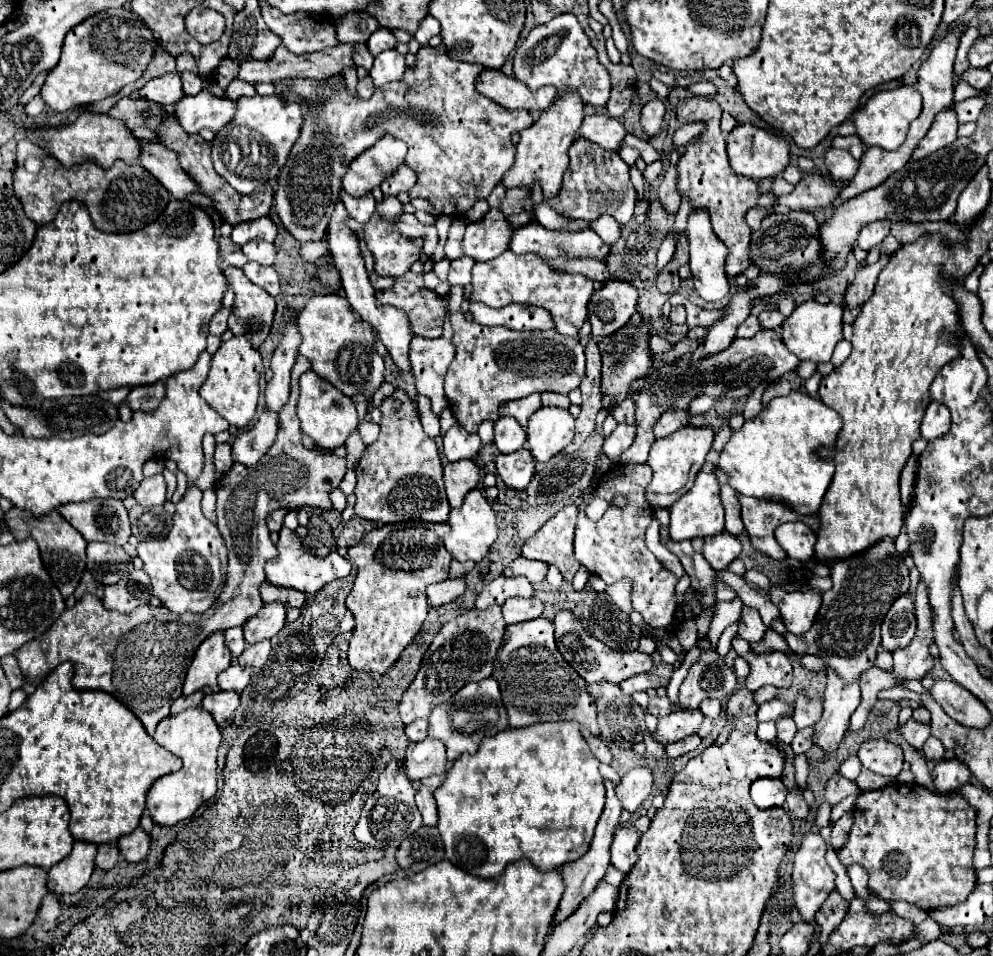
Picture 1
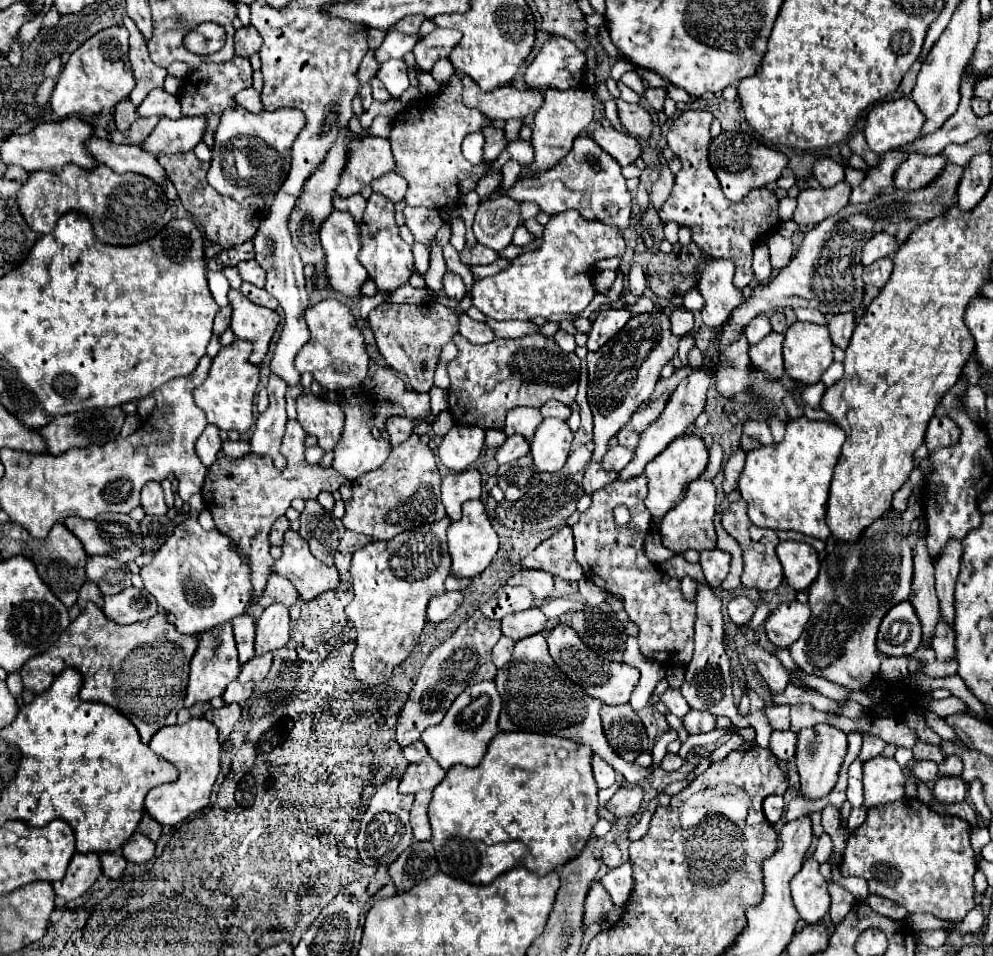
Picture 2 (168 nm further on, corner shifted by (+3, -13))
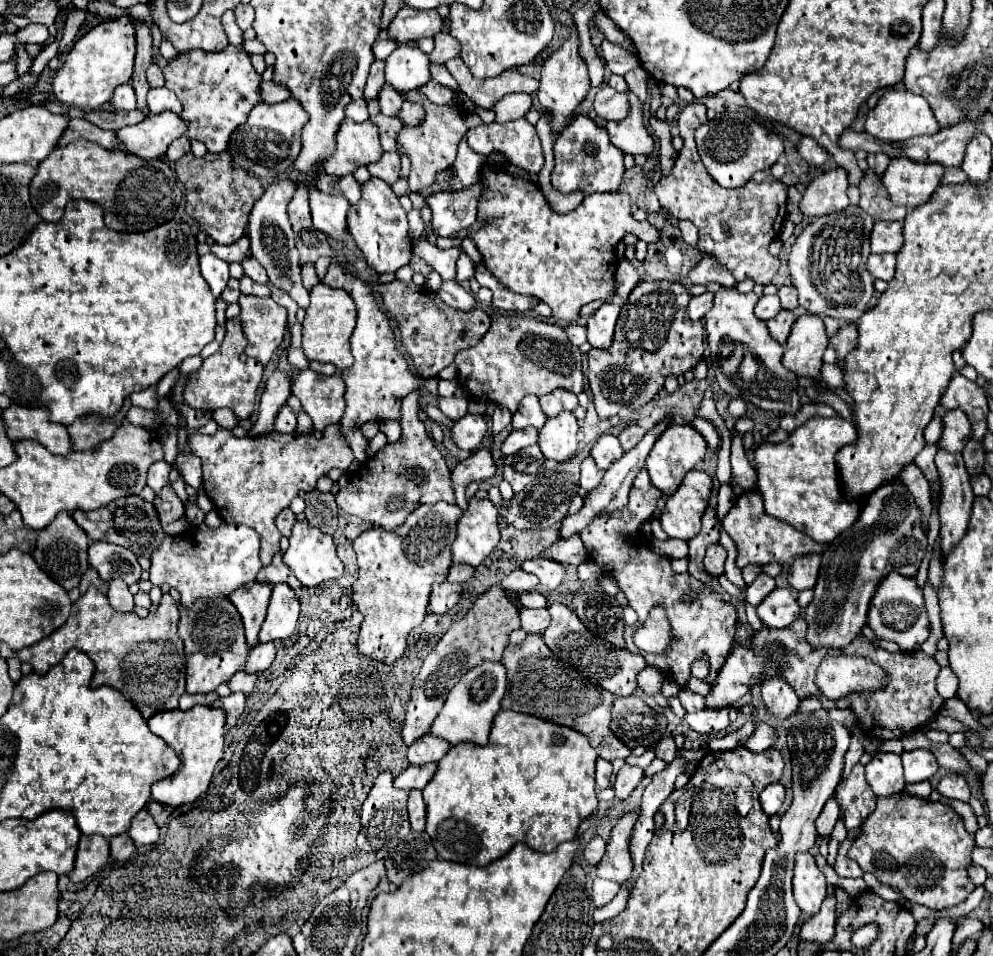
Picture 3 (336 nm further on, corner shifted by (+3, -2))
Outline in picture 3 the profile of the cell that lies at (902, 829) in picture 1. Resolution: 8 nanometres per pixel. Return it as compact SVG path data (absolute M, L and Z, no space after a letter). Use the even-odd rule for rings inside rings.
M901 792L893 798L877 800L875 812L863 822L863 834L849 848L849 858L853 858L863 872L871 872L879 882L891 886L909 902L927 906L931 910L943 910L963 902L975 888L967 876L967 864L971 862L973 848L973 834L965 830L961 816L949 804L923 800Z

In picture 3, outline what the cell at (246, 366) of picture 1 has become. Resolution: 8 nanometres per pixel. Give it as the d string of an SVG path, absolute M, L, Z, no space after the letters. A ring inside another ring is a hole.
M231 318L231 320L227 320L225 328L227 328L227 334L225 334L225 340L223 340L219 352L205 358L203 366L197 372L189 374L185 390L183 390L183 402L189 404L191 408L205 410L205 412L213 412L217 408L227 406L239 418L249 418L255 408L257 388L263 378L263 366L261 366L261 362L257 362L255 358L249 358L245 354L247 338L243 334L241 320Z

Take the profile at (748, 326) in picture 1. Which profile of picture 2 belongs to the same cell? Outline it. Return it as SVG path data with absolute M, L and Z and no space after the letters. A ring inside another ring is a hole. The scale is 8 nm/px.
M765 315L761 317L755 317L747 327L745 327L745 337L749 341L749 345L755 345L759 343L765 335L771 333L771 325L769 325L769 319Z

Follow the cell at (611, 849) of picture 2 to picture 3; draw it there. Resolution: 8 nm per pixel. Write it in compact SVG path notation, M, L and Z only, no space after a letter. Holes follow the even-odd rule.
M597 836L597 838L589 840L589 842L587 842L587 846L585 846L585 850L583 850L583 856L585 856L587 864L597 866L597 864L601 862L603 854L605 854L605 848L607 848L607 842L605 842L603 838L599 838L599 836Z

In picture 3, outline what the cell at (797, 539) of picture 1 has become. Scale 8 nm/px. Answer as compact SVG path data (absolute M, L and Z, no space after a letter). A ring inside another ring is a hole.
M803 554L803 556L795 558L795 562L791 564L791 568L787 572L787 580L789 580L791 588L795 588L797 592L813 588L817 582L819 566L821 566L819 554Z

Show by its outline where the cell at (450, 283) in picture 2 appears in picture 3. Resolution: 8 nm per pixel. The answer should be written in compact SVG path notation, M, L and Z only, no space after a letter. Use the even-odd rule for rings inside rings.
M419 240L413 243L413 252L421 256L443 280L455 280L455 262L461 254L461 246L441 250L429 240Z

